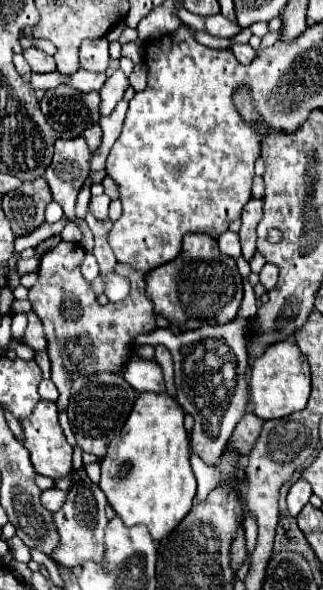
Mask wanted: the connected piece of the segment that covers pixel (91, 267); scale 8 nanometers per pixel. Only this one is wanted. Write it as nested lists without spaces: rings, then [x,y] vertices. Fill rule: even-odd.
[[[87,253],[87,255],[85,255],[85,261],[83,261],[83,265],[81,265],[81,273],[83,273],[83,277],[85,277],[87,281],[93,281],[93,279],[99,275],[99,267],[97,267],[97,261],[95,261],[93,253]]]

